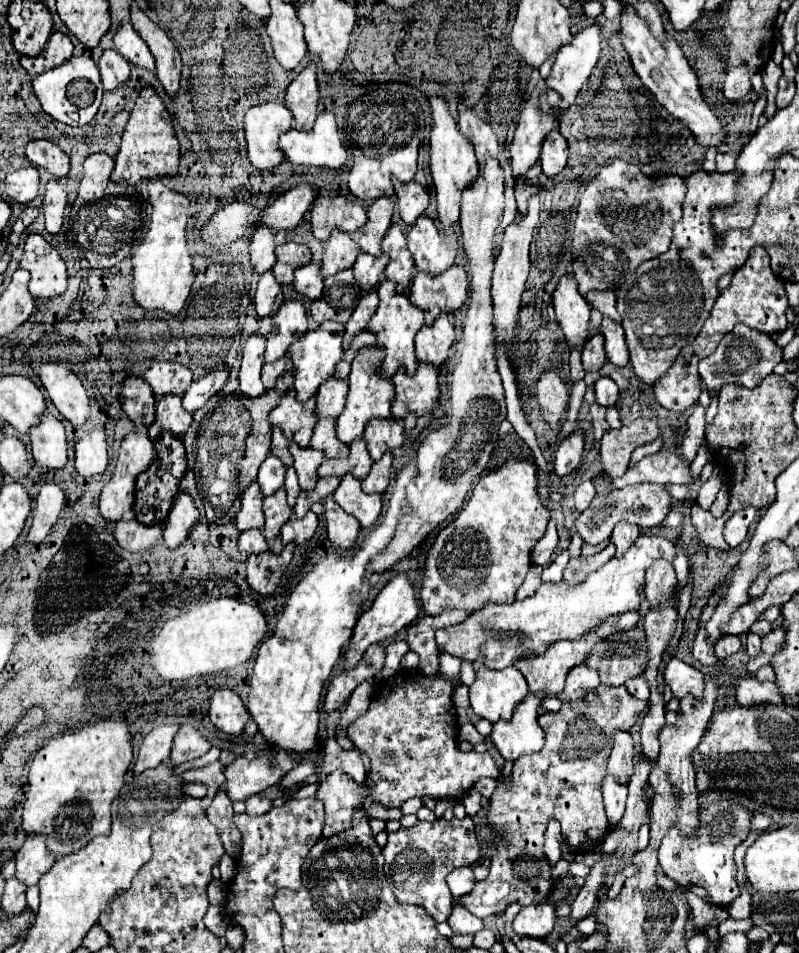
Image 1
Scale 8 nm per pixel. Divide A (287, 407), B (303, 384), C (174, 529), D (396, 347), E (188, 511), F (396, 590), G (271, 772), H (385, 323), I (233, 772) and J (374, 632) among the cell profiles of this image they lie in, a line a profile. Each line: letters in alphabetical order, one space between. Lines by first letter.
A
B
C E
D H
F J
G I

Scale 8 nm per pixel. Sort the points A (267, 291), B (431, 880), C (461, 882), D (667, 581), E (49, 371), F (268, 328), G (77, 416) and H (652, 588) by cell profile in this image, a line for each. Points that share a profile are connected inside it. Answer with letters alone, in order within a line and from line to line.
A
B
C
D H
E G
F

